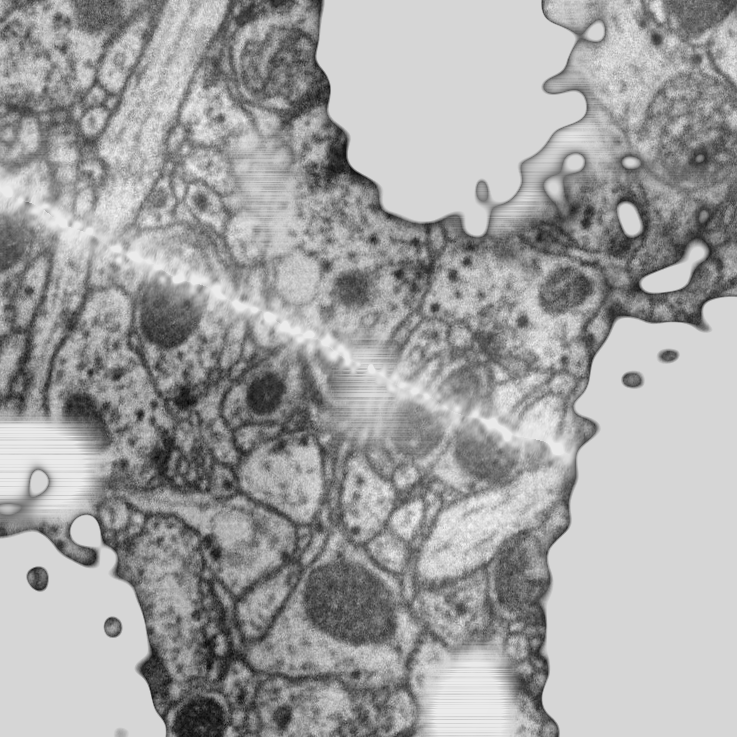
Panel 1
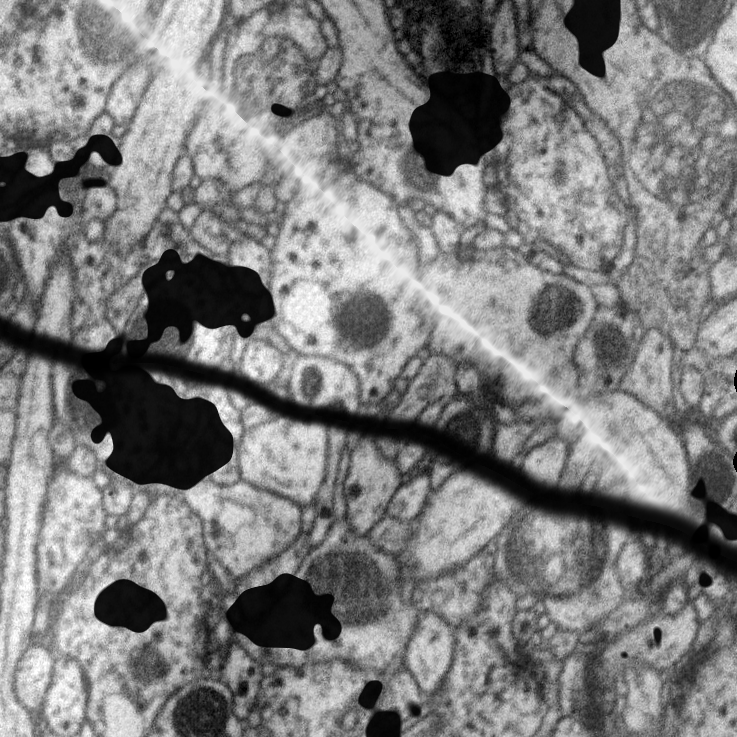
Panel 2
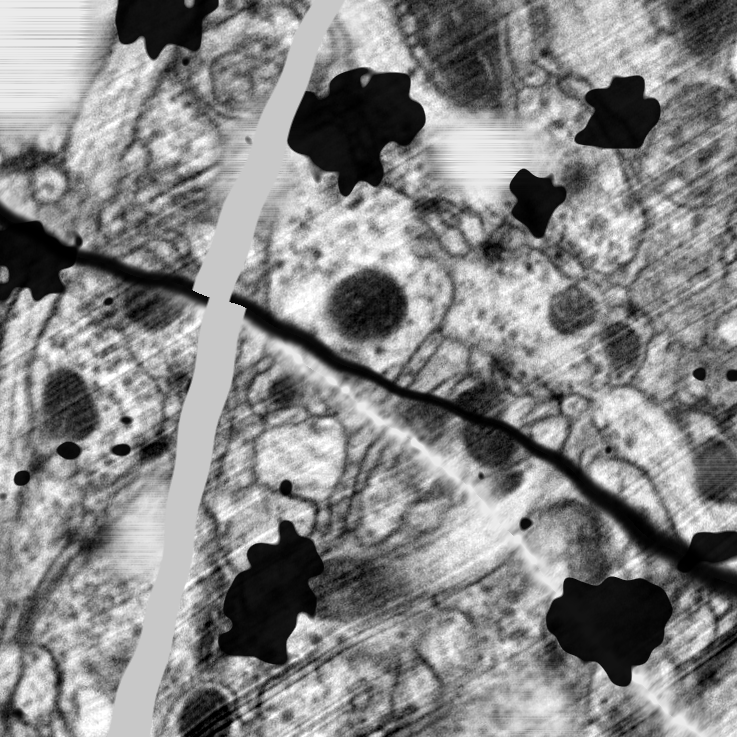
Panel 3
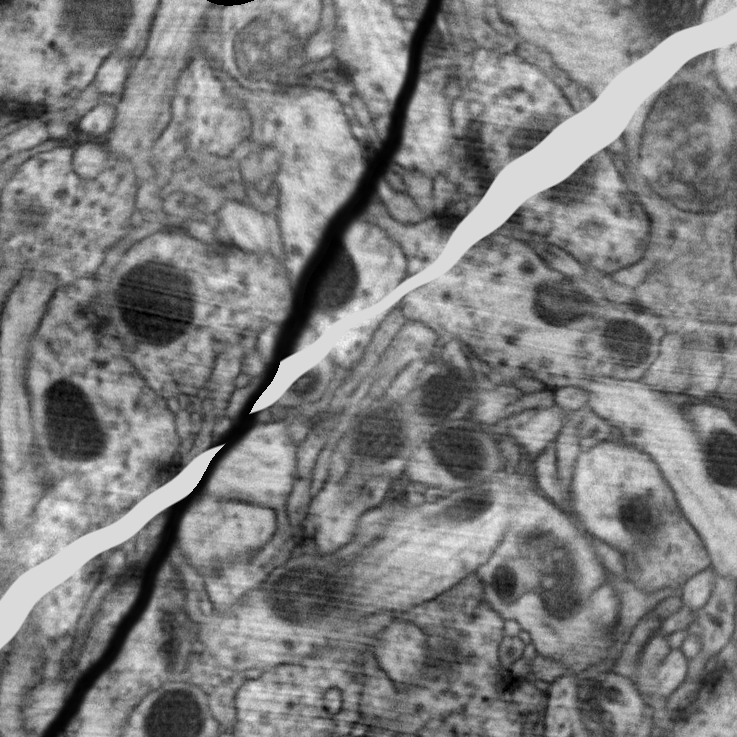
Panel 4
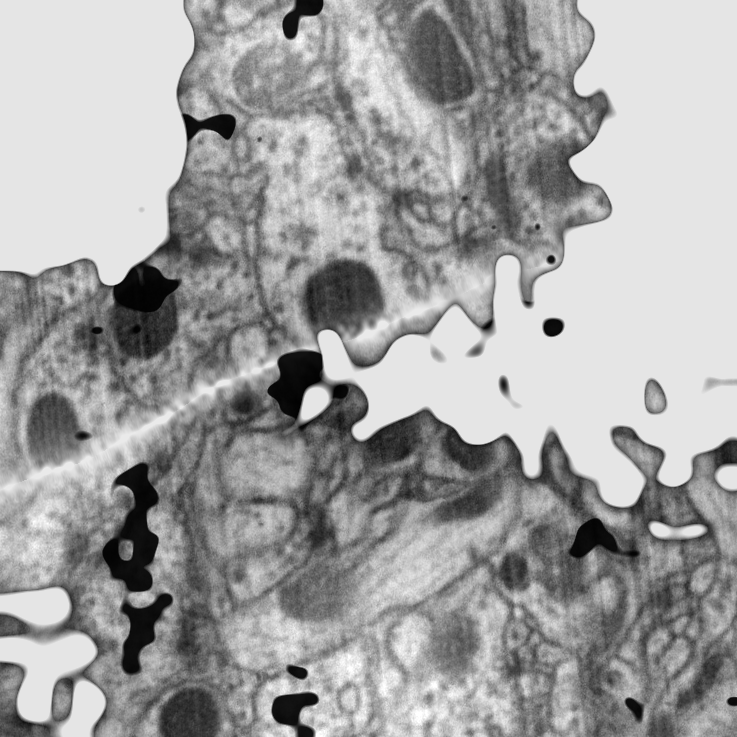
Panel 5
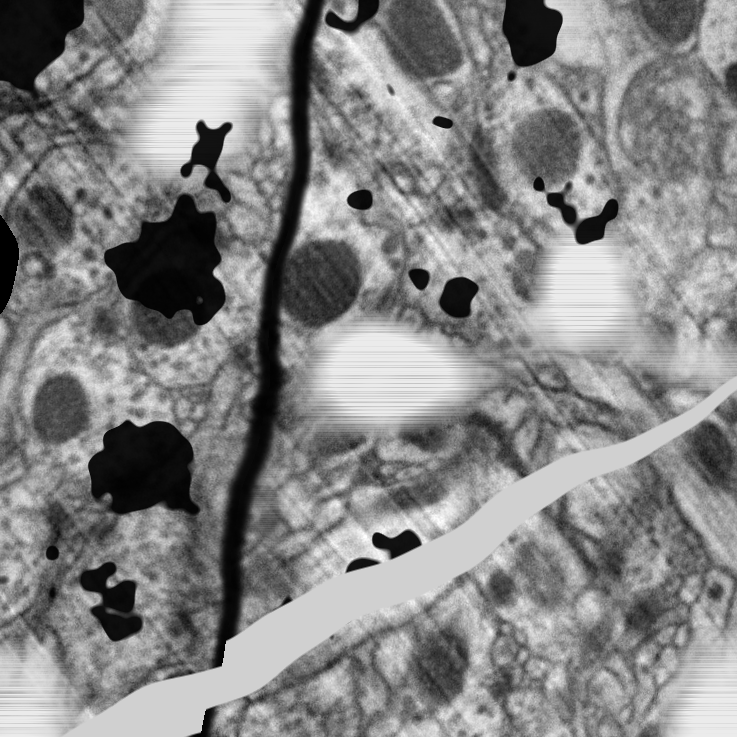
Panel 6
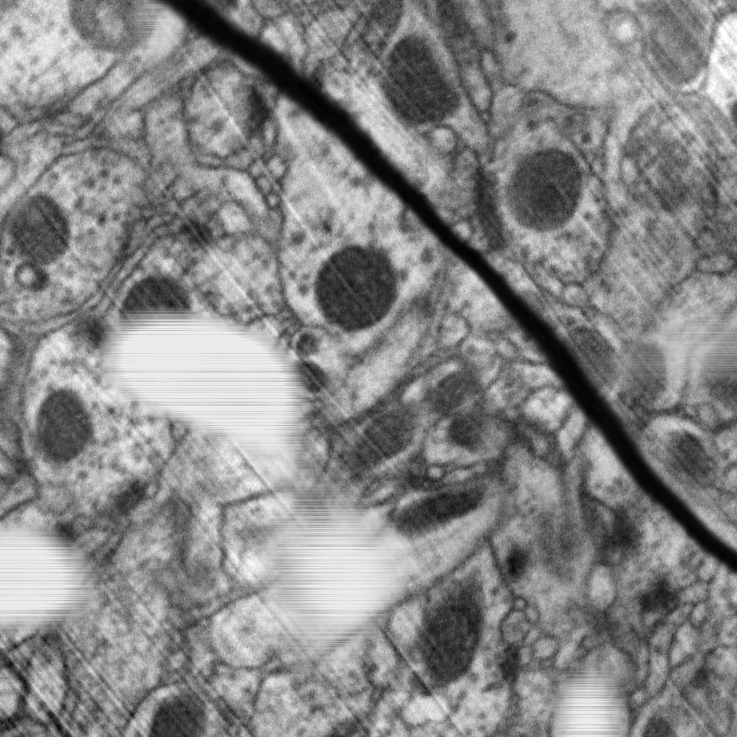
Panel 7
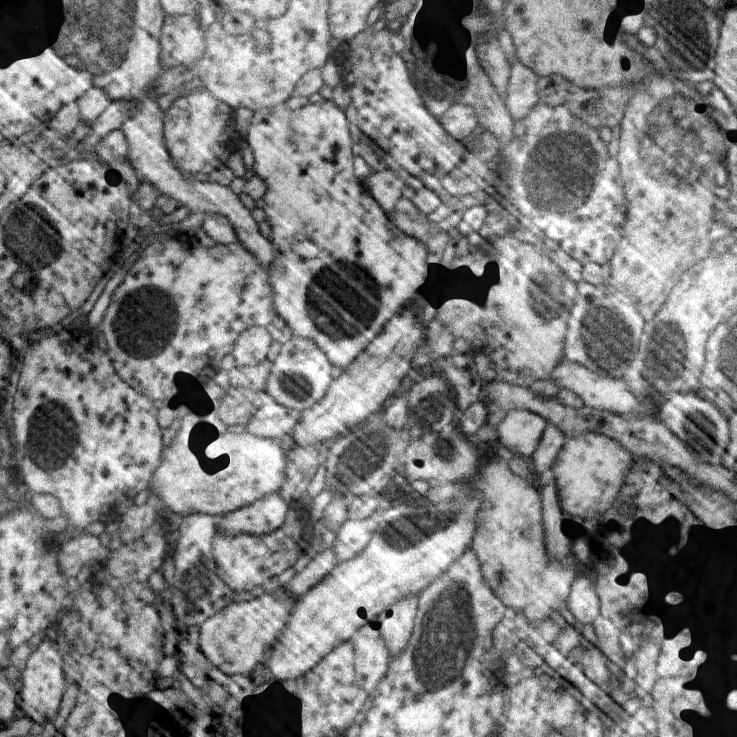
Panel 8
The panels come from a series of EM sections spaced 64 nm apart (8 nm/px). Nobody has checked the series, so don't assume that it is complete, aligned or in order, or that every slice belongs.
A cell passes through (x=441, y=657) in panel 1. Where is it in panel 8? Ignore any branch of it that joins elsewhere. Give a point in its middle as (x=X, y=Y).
(x=396, y=624)

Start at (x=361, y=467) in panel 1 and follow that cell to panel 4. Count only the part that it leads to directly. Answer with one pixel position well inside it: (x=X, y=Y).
(x=336, y=513)

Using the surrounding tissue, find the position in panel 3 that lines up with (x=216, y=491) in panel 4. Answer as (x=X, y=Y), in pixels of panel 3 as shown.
(x=264, y=483)

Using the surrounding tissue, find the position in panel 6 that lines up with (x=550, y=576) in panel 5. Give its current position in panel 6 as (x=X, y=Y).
(x=538, y=591)

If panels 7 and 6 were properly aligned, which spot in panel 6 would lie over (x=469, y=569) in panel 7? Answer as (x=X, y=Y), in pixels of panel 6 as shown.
(x=454, y=596)

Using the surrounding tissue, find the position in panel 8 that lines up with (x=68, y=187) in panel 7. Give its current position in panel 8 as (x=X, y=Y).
(x=59, y=196)

